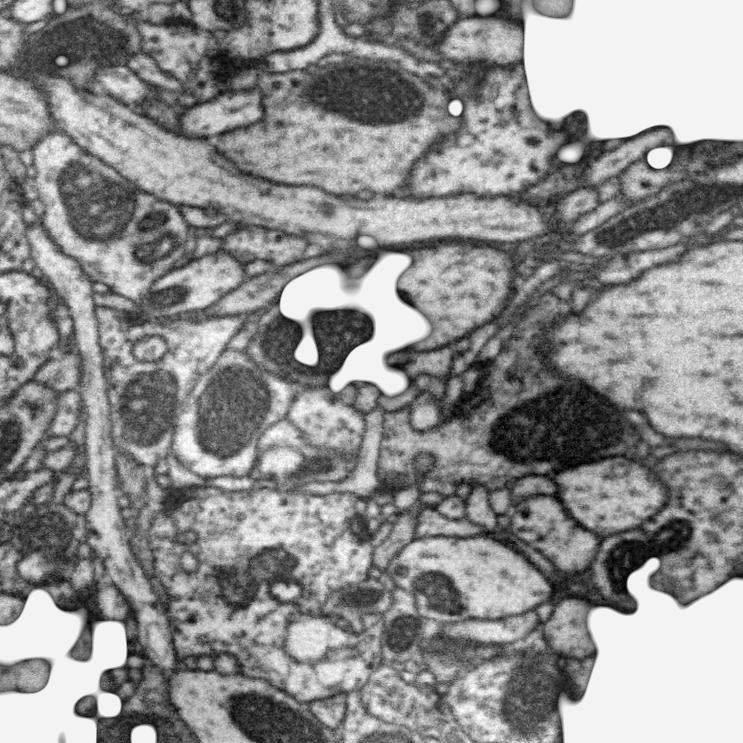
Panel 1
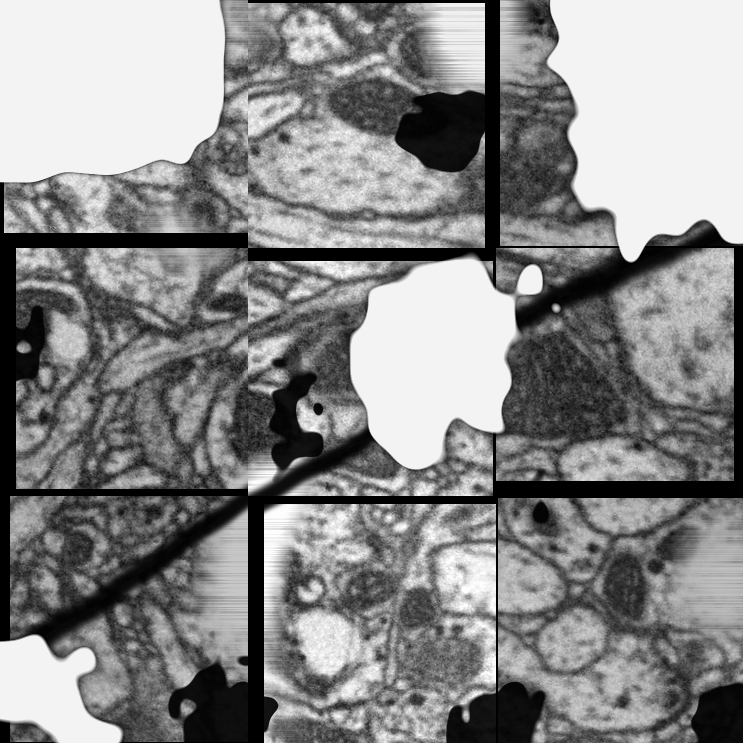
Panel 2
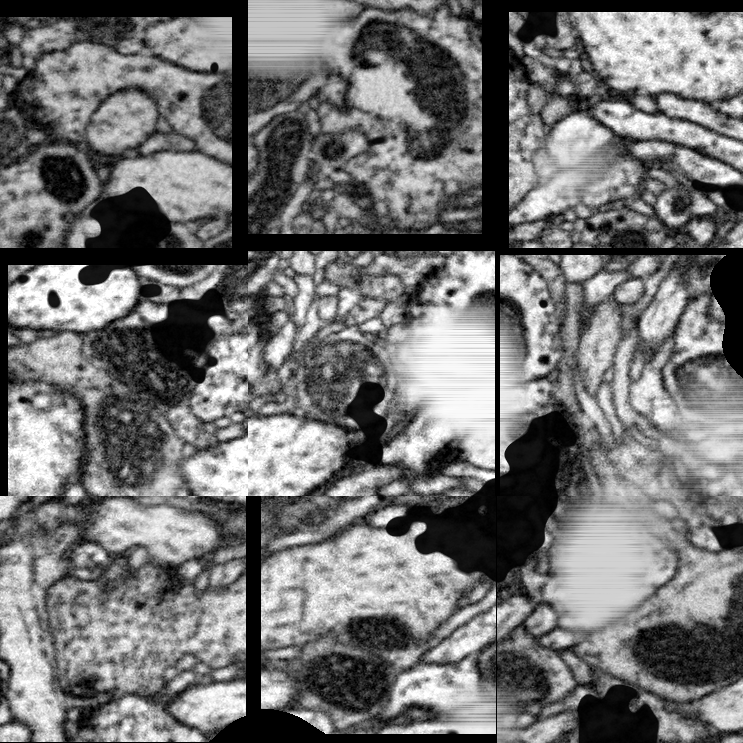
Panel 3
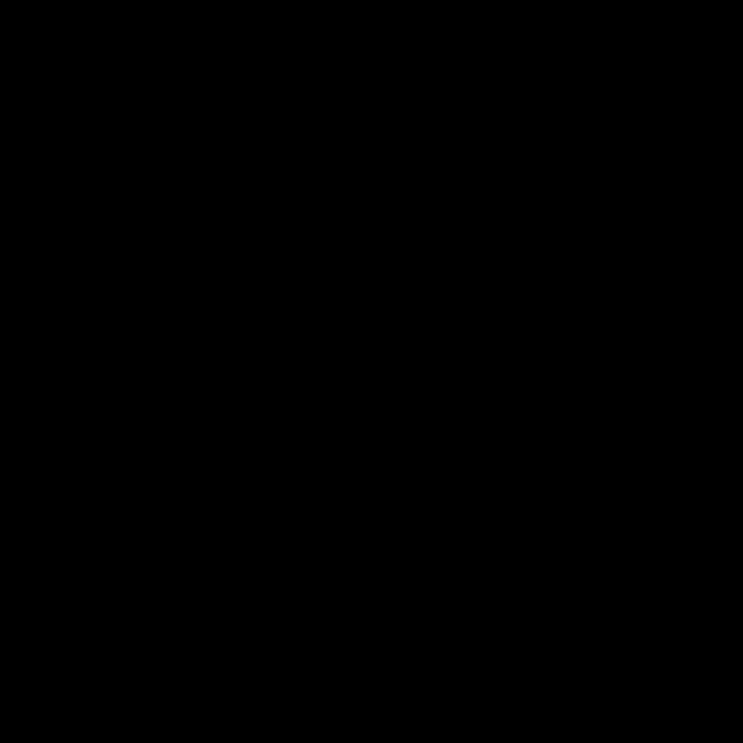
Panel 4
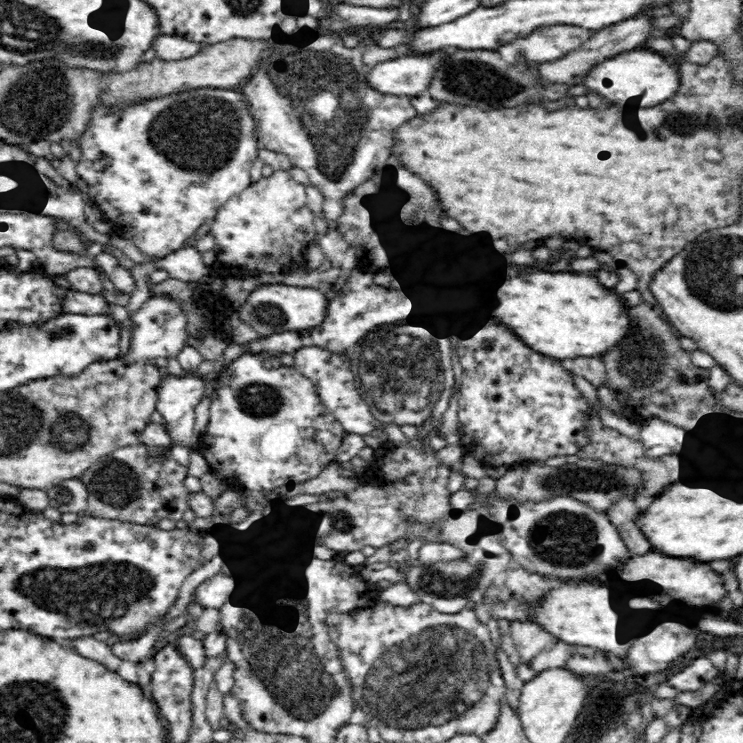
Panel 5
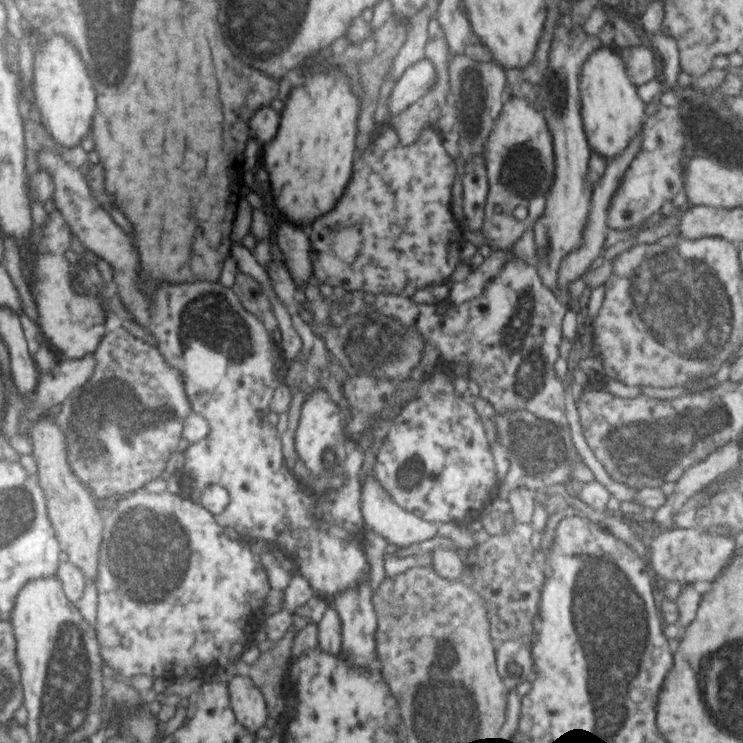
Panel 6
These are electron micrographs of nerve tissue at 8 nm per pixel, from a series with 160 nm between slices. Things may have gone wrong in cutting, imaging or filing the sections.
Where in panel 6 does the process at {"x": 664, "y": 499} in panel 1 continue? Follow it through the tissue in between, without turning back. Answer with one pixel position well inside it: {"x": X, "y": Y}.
{"x": 507, "y": 8}

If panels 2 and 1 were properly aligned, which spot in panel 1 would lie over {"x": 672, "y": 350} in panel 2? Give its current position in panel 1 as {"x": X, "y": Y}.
{"x": 694, "y": 387}

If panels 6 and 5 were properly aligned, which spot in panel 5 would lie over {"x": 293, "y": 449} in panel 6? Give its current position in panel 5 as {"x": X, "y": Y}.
{"x": 298, "y": 289}

